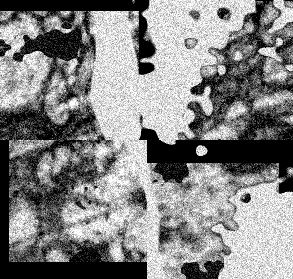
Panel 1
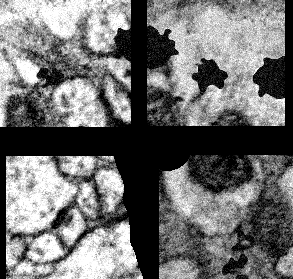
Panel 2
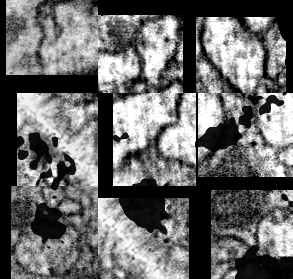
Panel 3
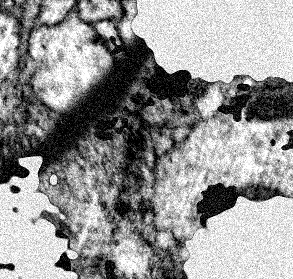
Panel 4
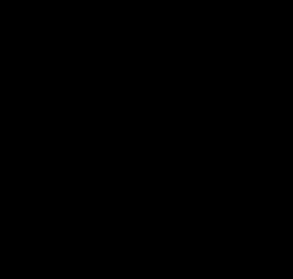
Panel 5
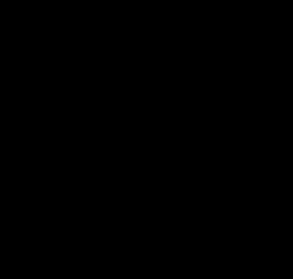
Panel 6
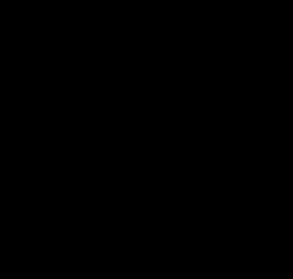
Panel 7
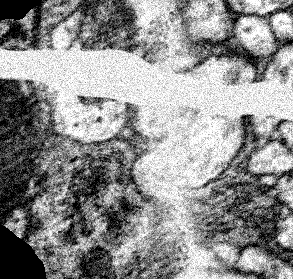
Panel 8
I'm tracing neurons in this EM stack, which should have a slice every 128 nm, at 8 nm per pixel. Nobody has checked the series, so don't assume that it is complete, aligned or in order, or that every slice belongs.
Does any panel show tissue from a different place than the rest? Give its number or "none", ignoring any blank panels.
3

